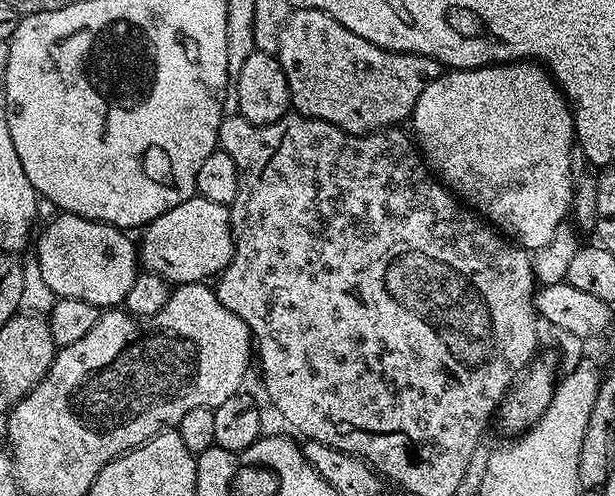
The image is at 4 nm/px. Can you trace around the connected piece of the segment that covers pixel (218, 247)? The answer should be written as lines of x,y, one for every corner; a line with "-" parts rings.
197,195
180,203
180,207
172,207
172,211
164,211
164,215
151,221
141,233
142,242
139,240
136,245
141,268
160,275
174,287
217,278
234,254
229,208

